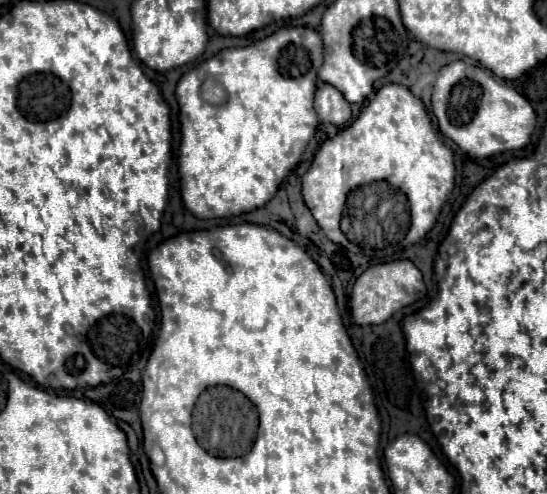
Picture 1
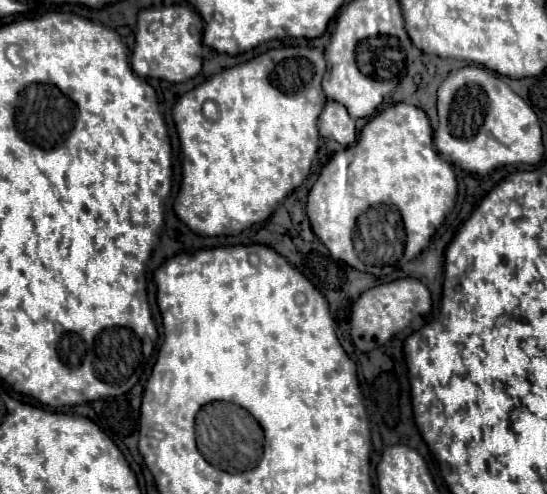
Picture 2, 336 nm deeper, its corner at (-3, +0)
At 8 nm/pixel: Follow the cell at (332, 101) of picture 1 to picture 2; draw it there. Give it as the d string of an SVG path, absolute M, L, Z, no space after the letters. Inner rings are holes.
M327 99L323 113L319 115L319 133L327 139L335 139L341 145L355 141L355 119L347 113L343 105Z

